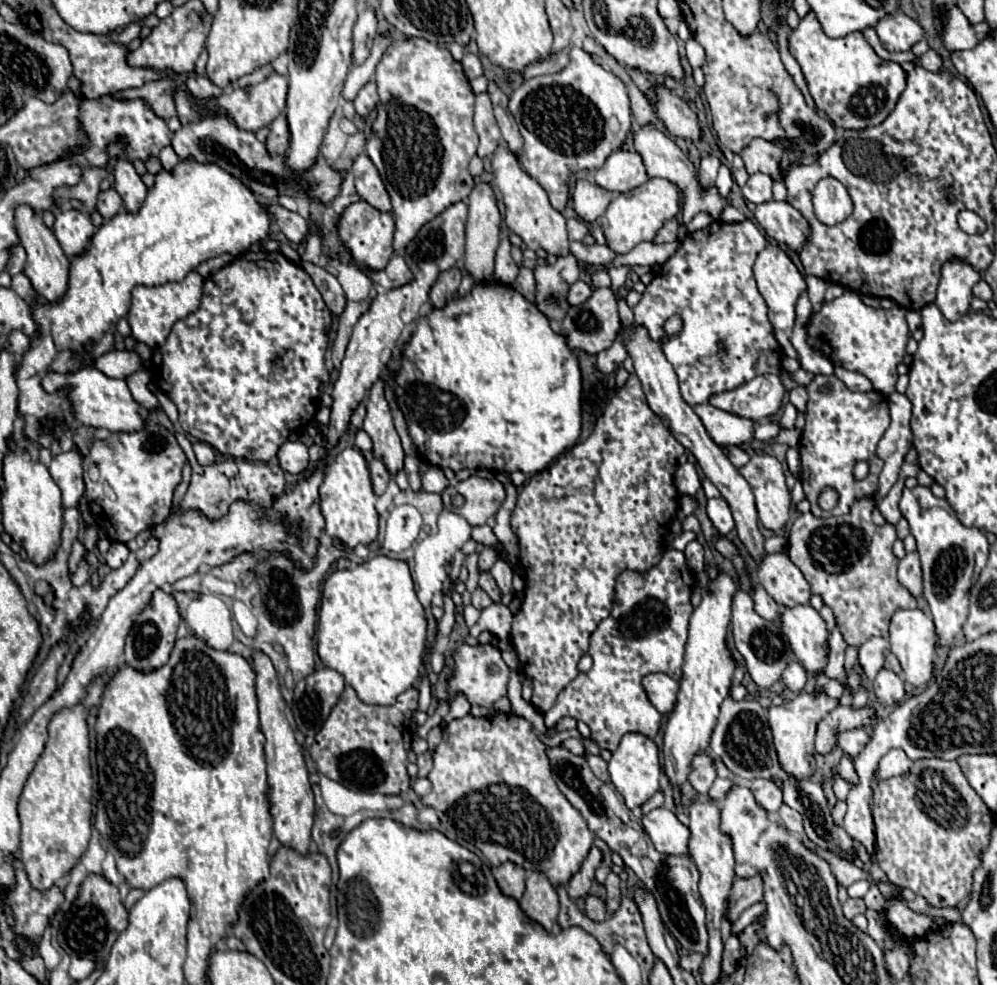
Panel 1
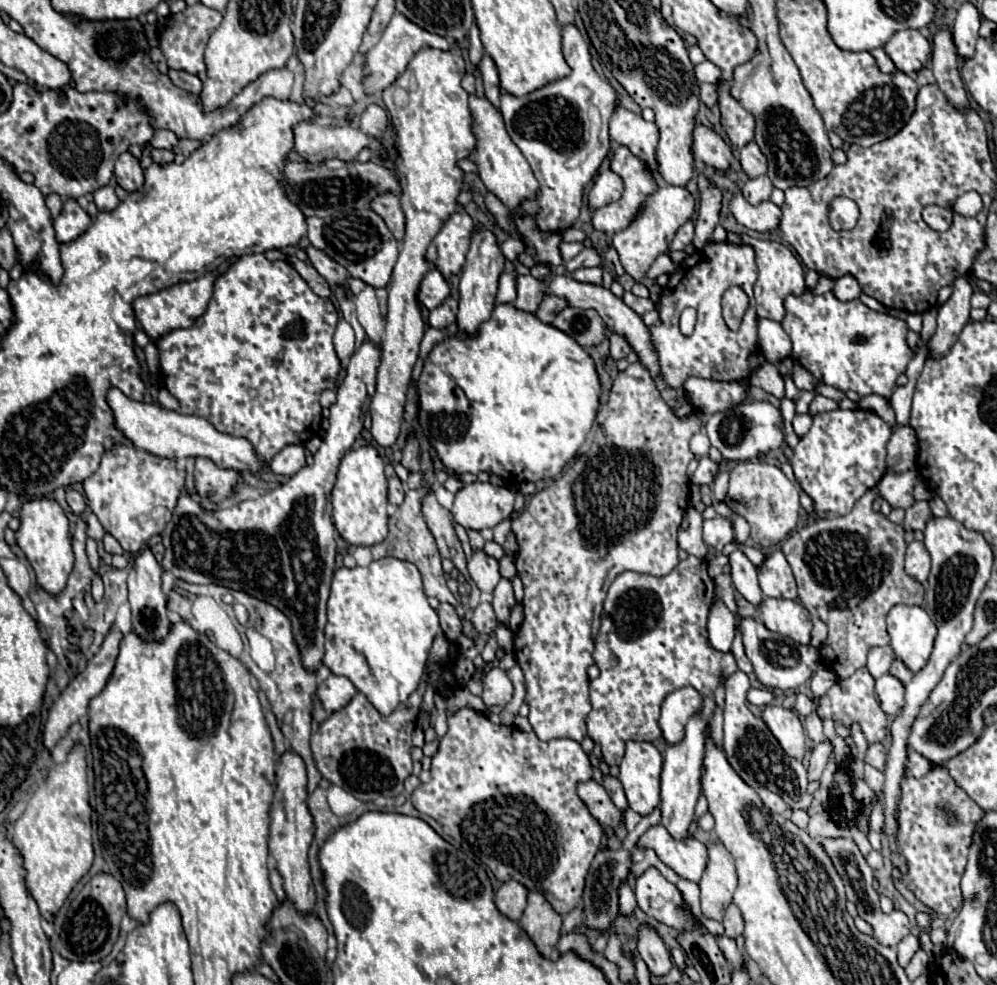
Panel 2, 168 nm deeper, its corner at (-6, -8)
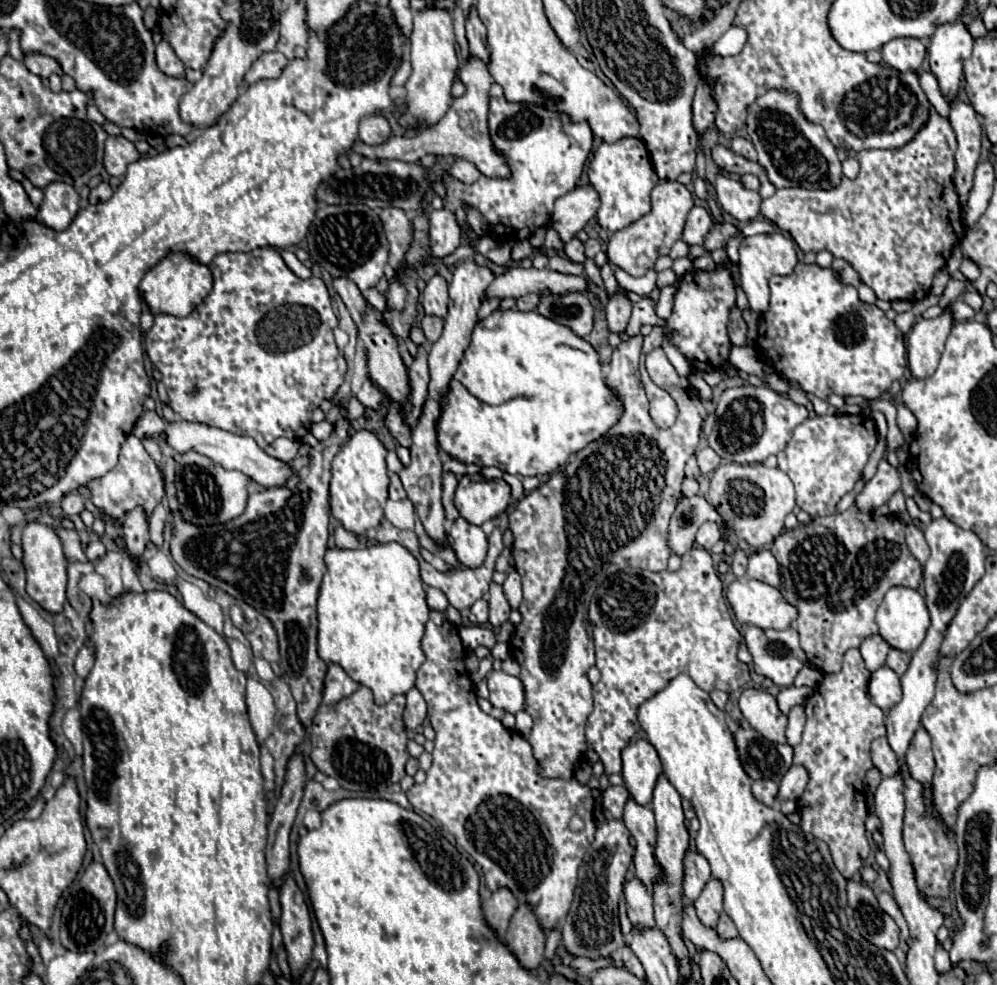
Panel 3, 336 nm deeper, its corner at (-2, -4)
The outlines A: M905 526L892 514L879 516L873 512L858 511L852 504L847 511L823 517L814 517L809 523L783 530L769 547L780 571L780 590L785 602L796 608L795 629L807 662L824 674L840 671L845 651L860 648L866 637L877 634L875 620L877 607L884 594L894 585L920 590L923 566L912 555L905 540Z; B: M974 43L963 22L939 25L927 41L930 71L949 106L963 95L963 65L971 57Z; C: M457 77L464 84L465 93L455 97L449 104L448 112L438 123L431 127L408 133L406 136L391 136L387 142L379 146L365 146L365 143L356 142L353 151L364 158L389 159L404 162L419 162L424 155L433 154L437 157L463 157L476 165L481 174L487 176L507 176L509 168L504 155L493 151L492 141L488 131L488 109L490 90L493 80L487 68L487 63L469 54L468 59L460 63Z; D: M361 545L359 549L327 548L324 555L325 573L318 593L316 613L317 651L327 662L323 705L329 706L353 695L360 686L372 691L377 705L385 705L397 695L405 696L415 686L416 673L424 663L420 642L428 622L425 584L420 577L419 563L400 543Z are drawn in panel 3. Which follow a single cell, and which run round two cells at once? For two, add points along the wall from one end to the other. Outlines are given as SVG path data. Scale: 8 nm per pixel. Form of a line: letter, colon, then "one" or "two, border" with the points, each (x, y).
A: one
B: one
C: one
D: two, border (328, 663), (334, 662), (338, 664), (361, 685)

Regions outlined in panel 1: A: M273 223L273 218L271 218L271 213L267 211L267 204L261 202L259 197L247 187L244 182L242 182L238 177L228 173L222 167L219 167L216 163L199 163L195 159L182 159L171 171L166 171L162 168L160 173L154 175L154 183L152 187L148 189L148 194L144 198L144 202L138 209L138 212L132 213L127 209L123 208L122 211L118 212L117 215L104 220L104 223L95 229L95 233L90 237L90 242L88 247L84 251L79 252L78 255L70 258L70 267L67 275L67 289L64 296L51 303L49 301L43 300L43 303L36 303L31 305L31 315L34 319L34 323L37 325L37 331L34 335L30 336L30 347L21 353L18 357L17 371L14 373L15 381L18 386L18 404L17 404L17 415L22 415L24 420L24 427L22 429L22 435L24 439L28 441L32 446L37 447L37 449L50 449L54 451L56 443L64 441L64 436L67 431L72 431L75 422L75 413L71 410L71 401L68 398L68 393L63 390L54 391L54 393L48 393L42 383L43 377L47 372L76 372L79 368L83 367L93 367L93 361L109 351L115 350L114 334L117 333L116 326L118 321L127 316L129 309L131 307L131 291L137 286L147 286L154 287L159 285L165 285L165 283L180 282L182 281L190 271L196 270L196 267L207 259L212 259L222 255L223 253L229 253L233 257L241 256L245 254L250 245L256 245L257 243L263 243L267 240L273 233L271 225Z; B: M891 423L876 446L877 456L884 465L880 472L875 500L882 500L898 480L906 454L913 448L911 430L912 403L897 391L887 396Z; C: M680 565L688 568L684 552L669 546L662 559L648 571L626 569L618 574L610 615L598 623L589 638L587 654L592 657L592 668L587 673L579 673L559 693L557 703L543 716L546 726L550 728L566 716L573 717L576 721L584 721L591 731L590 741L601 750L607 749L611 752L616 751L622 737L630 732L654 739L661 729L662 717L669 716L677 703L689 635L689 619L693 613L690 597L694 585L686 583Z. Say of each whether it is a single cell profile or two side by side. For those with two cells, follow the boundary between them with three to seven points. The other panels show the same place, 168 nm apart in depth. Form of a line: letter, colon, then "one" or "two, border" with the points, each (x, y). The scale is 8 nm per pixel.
A: one
B: one
C: two, border (678, 681), (664, 672), (647, 674), (641, 681), (650, 705), (662, 716)

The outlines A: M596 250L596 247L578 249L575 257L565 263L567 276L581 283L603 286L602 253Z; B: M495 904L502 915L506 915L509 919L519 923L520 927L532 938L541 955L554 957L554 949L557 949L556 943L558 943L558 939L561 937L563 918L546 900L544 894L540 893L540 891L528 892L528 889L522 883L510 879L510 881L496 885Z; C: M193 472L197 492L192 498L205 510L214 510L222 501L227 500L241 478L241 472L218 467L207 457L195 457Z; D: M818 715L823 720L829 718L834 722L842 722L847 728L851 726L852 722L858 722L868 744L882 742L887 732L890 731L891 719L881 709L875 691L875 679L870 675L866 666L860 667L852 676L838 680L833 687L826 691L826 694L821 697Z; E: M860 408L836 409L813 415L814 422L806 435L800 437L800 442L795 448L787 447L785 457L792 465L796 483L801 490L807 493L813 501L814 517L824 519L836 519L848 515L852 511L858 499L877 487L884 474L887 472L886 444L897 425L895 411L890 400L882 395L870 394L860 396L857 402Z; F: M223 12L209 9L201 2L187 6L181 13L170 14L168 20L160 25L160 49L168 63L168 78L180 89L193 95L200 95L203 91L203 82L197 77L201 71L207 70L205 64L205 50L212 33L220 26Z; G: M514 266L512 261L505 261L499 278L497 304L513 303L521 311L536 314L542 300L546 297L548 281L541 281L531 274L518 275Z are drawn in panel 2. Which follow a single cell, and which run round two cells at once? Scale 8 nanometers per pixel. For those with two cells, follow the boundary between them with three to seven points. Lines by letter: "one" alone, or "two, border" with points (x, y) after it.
A: two, border (600, 266), (580, 267), (571, 275)
B: two, border (529, 892), (526, 895), (523, 911), (517, 921)
C: one
D: one
E: two, border (860, 408), (875, 412), (892, 430)
F: two, border (169, 69), (183, 70), (197, 75)
G: two, border (518, 275), (515, 278), (516, 295), (513, 302)

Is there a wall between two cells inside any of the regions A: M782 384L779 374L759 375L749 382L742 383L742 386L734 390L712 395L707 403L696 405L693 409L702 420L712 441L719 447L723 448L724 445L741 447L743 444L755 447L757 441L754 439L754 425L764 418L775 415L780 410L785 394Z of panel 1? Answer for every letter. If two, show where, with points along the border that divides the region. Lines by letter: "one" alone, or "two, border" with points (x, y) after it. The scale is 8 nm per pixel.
A: two, border (707, 403), (719, 409), (739, 414), (742, 417), (751, 418), (755, 422)

